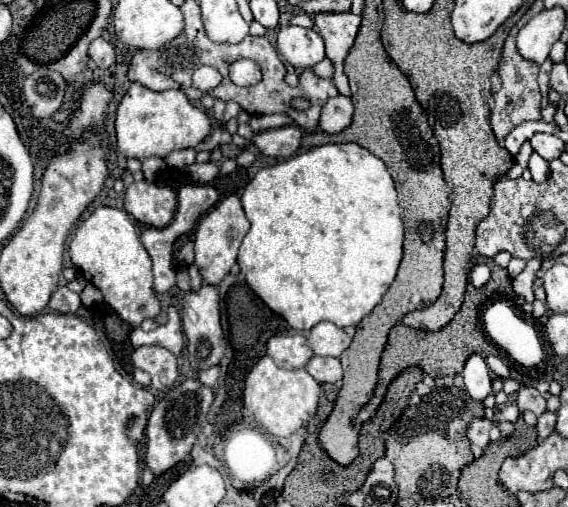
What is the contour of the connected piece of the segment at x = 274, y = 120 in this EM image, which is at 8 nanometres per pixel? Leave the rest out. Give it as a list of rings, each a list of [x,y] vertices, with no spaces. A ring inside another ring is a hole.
[[[272,114],[262,116],[252,116],[249,125],[253,131],[263,131],[285,125],[290,125],[293,120],[285,114]]]

